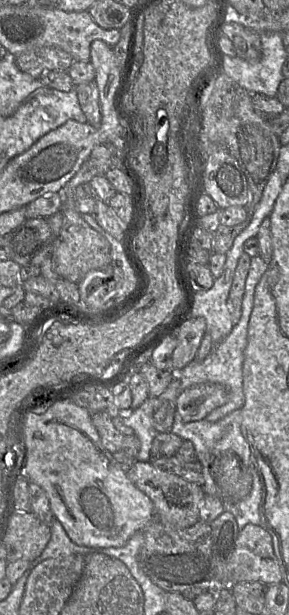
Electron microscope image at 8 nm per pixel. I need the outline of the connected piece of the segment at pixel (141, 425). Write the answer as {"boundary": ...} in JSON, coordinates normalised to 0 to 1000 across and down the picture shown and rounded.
{"boundary":[[[512,646],[474,665],[415,667],[415,676],[426,680],[429,688],[464,699],[464,707],[478,711],[488,720],[471,750],[502,751],[522,748],[526,719],[547,706],[529,693],[529,673],[550,659],[554,649]]]}

